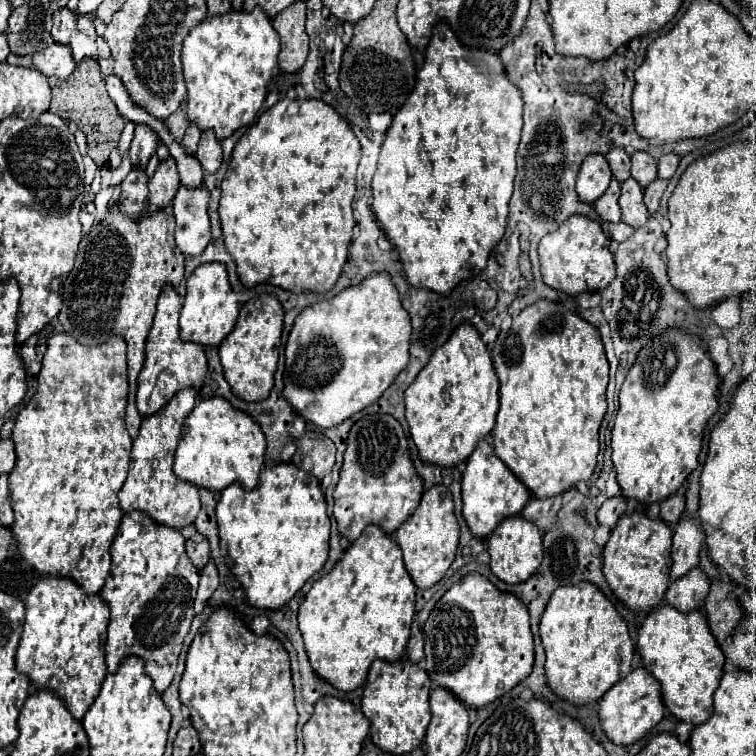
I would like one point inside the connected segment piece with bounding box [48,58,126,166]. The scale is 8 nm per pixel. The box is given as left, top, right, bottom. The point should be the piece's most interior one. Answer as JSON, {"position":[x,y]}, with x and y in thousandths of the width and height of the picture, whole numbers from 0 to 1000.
{"position":[108,128]}

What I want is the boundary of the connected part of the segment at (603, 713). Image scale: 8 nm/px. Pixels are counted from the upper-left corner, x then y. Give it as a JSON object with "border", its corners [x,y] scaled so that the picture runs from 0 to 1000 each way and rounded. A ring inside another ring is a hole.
{"border":[[[841,884],[828,897],[823,897],[817,905],[812,905],[791,929],[791,947],[796,955],[796,966],[802,974],[820,987],[831,987],[841,979],[847,979],[860,963],[865,963],[881,942],[873,902],[854,886]]]}

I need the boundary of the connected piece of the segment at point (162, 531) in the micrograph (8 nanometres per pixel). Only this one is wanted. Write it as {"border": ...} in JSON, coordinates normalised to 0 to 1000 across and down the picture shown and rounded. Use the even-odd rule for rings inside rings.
{"border":[[[188,677],[164,680],[146,725],[146,762],[132,780],[132,788],[146,802],[138,857],[143,889],[151,889],[161,870],[185,868],[212,918],[230,897],[235,865],[257,817],[254,796],[262,780],[262,751],[251,743],[243,717],[246,712],[235,698],[214,698]]]}

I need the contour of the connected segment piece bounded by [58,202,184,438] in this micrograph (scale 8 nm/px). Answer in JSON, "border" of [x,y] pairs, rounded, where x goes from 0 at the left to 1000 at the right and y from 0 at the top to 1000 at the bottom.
{"border":[[[156,267],[143,278],[140,288],[127,294],[108,315],[98,354],[85,373],[82,407],[77,426],[82,437],[106,455],[124,458],[151,442],[164,444],[169,455],[169,540],[167,566],[180,579],[185,566],[185,545],[180,540],[180,500],[190,481],[190,452],[198,439],[206,397],[217,376],[235,381],[243,365],[243,336],[230,323],[230,286],[220,280],[188,280],[188,291],[161,286]]]}

